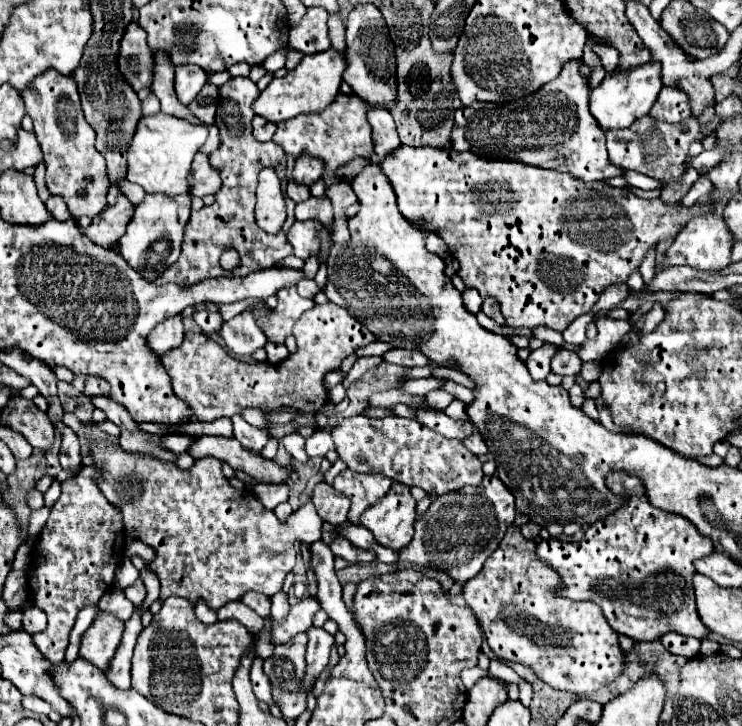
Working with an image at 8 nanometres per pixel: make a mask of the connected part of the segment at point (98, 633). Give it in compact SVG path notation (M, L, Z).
M98 612L94 624L82 636L80 656L100 670L106 670L106 662L122 638L122 624L124 622L118 620L112 612Z

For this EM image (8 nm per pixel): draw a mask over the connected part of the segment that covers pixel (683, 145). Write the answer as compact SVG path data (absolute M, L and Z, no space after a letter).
M646 116L634 122L634 126L618 132L606 132L606 146L608 156L614 162L614 166L620 166L622 170L636 170L640 174L646 174L656 180L678 180L684 170L682 162L688 158L688 148L694 140L702 140L718 126L718 118L708 128L700 128L694 118L688 118L686 122L678 124L666 124L666 122L654 122L654 118Z

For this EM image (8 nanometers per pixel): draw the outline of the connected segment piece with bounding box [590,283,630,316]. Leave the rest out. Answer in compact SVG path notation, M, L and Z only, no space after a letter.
M626 283L609 286L601 294L598 302L594 304L592 312L590 313L594 316L599 316L597 314L607 313L610 309L618 306L629 295L629 287Z

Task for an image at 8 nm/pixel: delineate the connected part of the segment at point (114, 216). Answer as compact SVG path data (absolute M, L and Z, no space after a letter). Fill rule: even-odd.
M110 186L108 190L108 206L102 214L92 218L92 224L82 230L86 238L90 238L96 246L110 250L116 240L126 232L126 226L134 214L134 206L130 200L120 192L118 186Z

